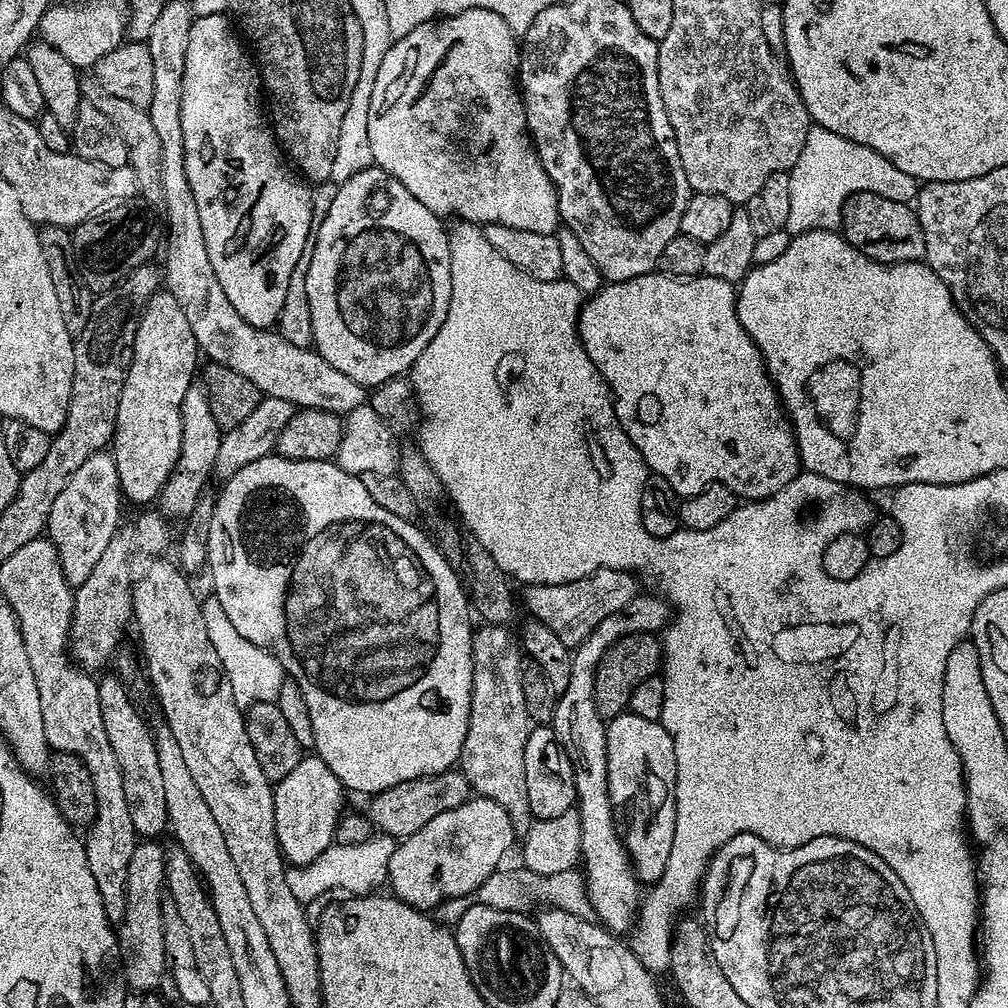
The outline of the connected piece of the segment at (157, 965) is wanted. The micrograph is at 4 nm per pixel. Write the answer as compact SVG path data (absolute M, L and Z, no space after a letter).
M140 842L128 867L128 885L126 886L126 910L123 920L118 924L120 942L120 963L124 969L124 983L134 992L156 992L160 983L166 980L166 948L162 946L162 910L160 897L164 883L164 858L161 845L156 842Z

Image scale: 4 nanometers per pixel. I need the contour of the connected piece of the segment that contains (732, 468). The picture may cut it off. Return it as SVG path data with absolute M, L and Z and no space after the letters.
M653 270L638 278L605 283L599 292L591 293L585 299L588 301L585 304L583 301L579 309L580 341L592 366L599 370L600 379L608 384L610 399L616 411L616 423L622 426L630 442L634 442L643 467L651 475L662 477L680 498L698 494L698 490L702 490L711 482L725 484L731 492L745 501L757 502L763 495L787 489L788 483L795 478L796 471L799 473L802 468L800 455L796 449L796 433L792 430L792 423L788 421L788 413L784 411L776 386L768 376L768 368L764 365L758 346L752 341L750 334L746 334L742 322L738 322L736 317L736 293L734 284L723 281L722 278L705 274L691 278L677 278Z

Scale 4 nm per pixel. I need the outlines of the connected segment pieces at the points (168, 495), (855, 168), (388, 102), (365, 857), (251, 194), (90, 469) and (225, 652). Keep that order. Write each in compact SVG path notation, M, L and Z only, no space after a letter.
M192 383L190 390L186 390L186 398L182 398L182 446L178 462L158 497L159 511L165 517L187 518L192 513L196 500L206 490L207 484L204 483L210 478L213 479L221 435L222 430L210 410L210 402L204 392L203 383Z
M819 126L809 127L806 146L802 146L802 154L798 154L798 162L794 162L788 177L790 218L783 229L792 237L815 228L839 229L844 204L855 192L873 192L882 194L882 198L912 202L918 191L914 177L898 170L894 162L870 150L870 146L858 146L858 142L850 142L850 138L842 138L842 134L834 134Z
M466 10L457 16L442 16L439 20L431 20L406 34L400 40L393 40L390 50L386 50L386 58L382 58L382 66L378 69L378 78L374 78L374 94L370 94L370 114L366 118L366 130L370 134L370 150L374 150L375 167L386 174L398 178L426 210L430 210L441 218L459 218L469 220L472 224L501 224L514 230L534 230L534 234L553 234L561 227L562 221L558 210L558 194L550 174L542 166L528 133L528 119L524 109L524 97L518 83L520 71L520 49L517 33L506 26L506 22L494 10Z
M376 834L366 841L354 845L333 844L307 865L291 865L285 869L286 886L293 891L300 904L310 902L324 895L328 890L342 888L352 896L365 896L375 893L387 883L389 862L397 843L391 836Z
M222 12L196 16L190 26L186 74L182 74L182 142L186 178L190 178L194 202L198 202L198 222L202 222L202 238L206 238L214 278L243 320L255 328L271 329L282 314L286 286L290 286L290 274L294 274L302 246L310 243L314 232L312 193L309 185L284 165L281 146L266 123L257 65L233 21Z
M108 450L86 458L86 462L82 462L82 466L70 474L70 482L62 486L62 494L54 498L54 506L50 506L46 536L58 550L62 574L69 584L79 586L86 582L94 566L98 566L98 558L102 558L106 546L110 546L110 538L114 538L116 529L122 523L120 502L122 493L118 466Z
M215 598L205 599L202 607L210 646L218 650L220 665L230 682L230 690L234 690L234 702L242 710L247 710L258 702L275 701L278 690L282 690L282 682L286 678L283 666L265 648L254 646L254 642L242 638L242 634L234 630L230 618L226 618L226 610L222 610L222 606Z

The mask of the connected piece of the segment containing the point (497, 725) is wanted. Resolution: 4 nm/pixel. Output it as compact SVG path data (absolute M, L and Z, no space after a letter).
M481 623L472 634L472 697L470 698L470 722L466 730L466 742L462 742L462 750L460 751L460 759L458 761L459 771L463 772L464 777L468 780L469 789L476 796L485 796L487 800L498 802L498 806L502 806L502 810L506 810L506 814L510 814L510 822L517 833L523 834L527 832L529 826L533 822L533 814L530 810L530 798L526 798L526 738L530 731L530 723L528 724L528 704L524 701L524 680L520 677L520 656L522 660L522 648L518 643L517 637L508 633L507 627L500 627L494 624Z

